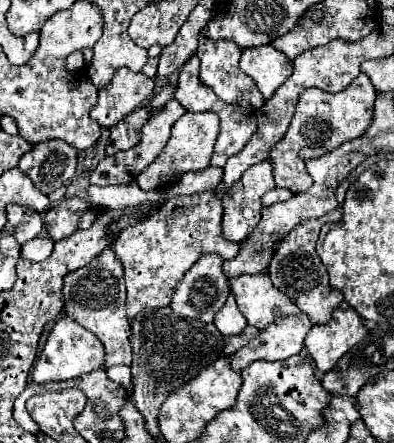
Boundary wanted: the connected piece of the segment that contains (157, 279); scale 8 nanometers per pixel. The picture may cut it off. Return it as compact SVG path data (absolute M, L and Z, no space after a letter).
M205 191L172 197L158 205L146 221L120 231L114 253L126 271L128 321L134 321L134 315L144 309L168 307L178 281L202 253L218 253L224 259L232 259L238 253L238 243L230 243L222 237L220 221L222 201L213 192Z

